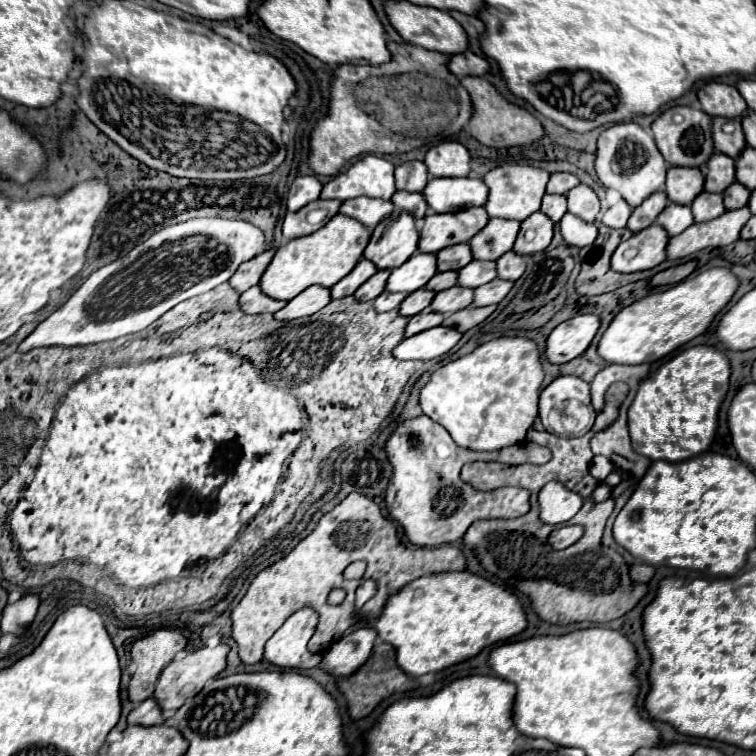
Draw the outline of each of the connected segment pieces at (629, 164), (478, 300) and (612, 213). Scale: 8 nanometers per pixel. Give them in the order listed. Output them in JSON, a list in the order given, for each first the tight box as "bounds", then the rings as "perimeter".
[{"bounds":[597,123,669,209],"perimeter":[[[637,123],[611,125],[597,139],[597,177],[605,189],[619,191],[631,209],[639,207],[651,193],[663,189],[667,169],[669,167],[663,163],[663,155],[659,155],[659,149],[655,149],[653,135]]]},{"bounds":[473,279,513,307],"perimeter":[[[493,279],[481,287],[475,289],[475,297],[473,297],[473,307],[485,307],[485,305],[497,305],[513,287],[511,281],[503,281],[503,279]]]},{"bounds":[601,199,631,229],"perimeter":[[[621,199],[617,205],[613,205],[611,209],[607,209],[607,211],[603,213],[601,223],[603,223],[605,227],[611,227],[611,229],[623,229],[623,227],[627,225],[629,215],[631,215],[631,209],[627,209],[627,205],[625,205],[623,199]]]}]

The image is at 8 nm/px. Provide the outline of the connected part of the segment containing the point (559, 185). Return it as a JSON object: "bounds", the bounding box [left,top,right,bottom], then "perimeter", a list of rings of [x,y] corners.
{"bounds":[547,173,579,195],"perimeter":[[[553,173],[549,183],[547,183],[547,193],[565,195],[567,191],[571,191],[577,185],[579,185],[579,179],[575,175],[571,175],[571,173]]]}

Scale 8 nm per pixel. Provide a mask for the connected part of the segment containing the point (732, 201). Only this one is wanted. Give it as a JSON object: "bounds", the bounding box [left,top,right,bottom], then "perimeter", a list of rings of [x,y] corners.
{"bounds":[723,183,749,211],"perimeter":[[[733,183],[725,193],[723,193],[723,205],[725,211],[733,211],[733,209],[741,209],[747,205],[749,201],[749,191],[745,187],[739,187],[739,183]]]}

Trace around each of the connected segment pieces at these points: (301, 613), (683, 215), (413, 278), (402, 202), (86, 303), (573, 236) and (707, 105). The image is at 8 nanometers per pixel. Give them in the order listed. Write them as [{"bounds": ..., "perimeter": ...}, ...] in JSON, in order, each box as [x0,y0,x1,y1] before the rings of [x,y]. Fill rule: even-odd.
[{"bounds":[265,607,319,669],"perimeter":[[[301,607],[287,617],[265,645],[265,661],[277,667],[289,669],[311,669],[317,667],[319,655],[307,651],[307,643],[315,633],[317,611],[313,607]]]},{"bounds":[655,203,693,237],"perimeter":[[[667,203],[665,209],[659,213],[659,217],[655,219],[655,223],[665,227],[669,237],[675,237],[693,225],[693,215],[691,215],[691,209],[687,205]]]},{"bounds":[385,253,437,293],"perimeter":[[[415,253],[403,267],[395,267],[391,271],[385,289],[387,291],[401,291],[401,293],[413,293],[421,289],[433,275],[437,273],[437,263],[435,255],[431,253]]]},{"bounds":[391,191,427,221],"perimeter":[[[397,191],[393,197],[391,197],[393,205],[399,207],[401,211],[407,211],[411,213],[417,221],[421,221],[425,215],[427,215],[427,203],[423,199],[421,193],[407,193],[407,191]]]},{"bounds":[19,219,265,351],"perimeter":[[[191,219],[163,227],[123,259],[89,275],[67,303],[37,325],[19,345],[19,351],[49,345],[91,345],[139,333],[177,303],[229,281],[243,261],[253,259],[265,247],[259,227],[235,219]]]},{"bounds":[561,215,597,247],"perimeter":[[[567,215],[561,219],[561,235],[563,241],[571,247],[587,247],[597,239],[597,227],[593,223],[583,223],[575,219],[575,215]]]},{"bounds":[699,81,747,119],"perimeter":[[[711,81],[699,89],[699,101],[701,101],[701,109],[707,111],[707,115],[711,117],[739,119],[747,113],[745,99],[731,85]]]}]

